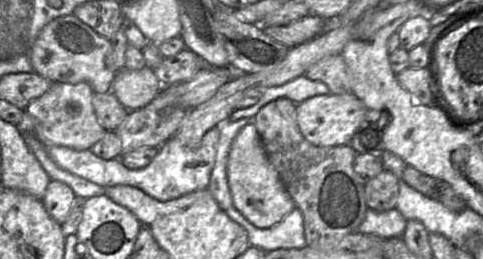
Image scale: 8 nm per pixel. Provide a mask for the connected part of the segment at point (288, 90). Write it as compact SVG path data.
M305 75L296 77L284 84L264 89L259 101L247 108L235 109L229 116L229 121L253 117L266 104L278 98L285 97L295 104L317 95L330 94L326 84L308 79Z

